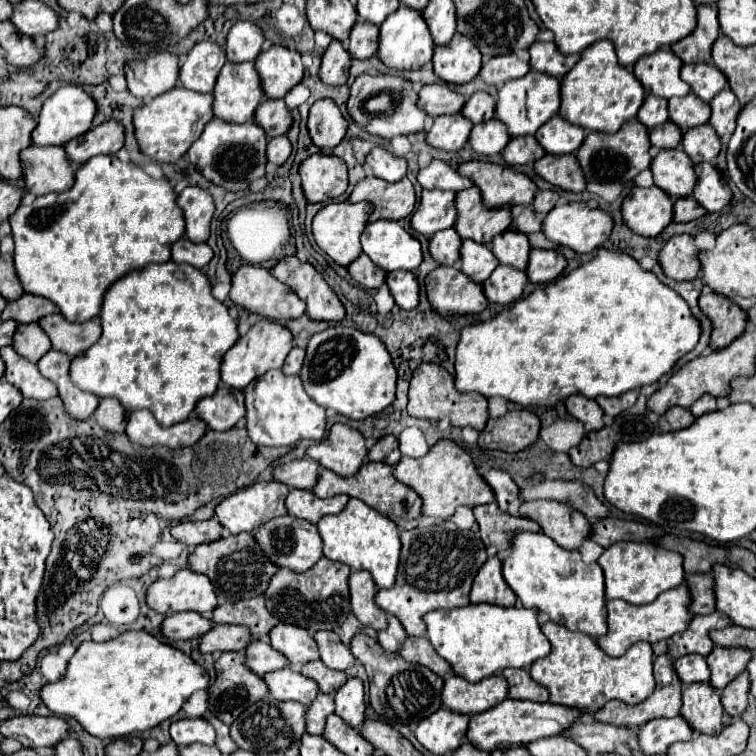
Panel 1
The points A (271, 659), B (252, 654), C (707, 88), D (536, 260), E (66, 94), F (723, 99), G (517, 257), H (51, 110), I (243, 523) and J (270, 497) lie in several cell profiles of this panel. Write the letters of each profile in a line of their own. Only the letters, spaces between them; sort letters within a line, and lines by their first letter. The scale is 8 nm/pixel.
A B
C
D
E H
F
G
I J

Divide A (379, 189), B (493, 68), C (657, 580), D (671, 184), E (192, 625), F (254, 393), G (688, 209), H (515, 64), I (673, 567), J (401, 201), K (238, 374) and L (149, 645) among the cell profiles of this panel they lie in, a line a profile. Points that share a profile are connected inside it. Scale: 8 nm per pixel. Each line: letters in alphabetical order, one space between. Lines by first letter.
A J
B H
C I
D
E
F
G
K
L

